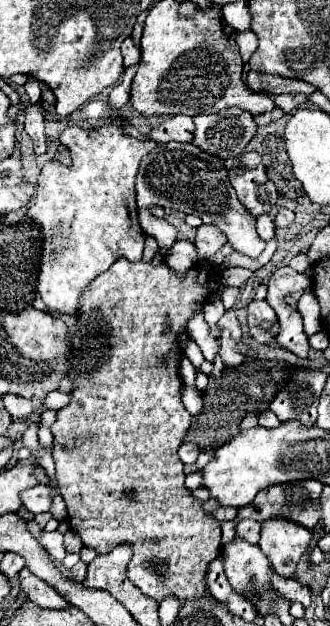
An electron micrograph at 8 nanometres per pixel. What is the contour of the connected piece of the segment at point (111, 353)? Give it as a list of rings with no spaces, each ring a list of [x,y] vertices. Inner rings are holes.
[[[120,259],[116,261],[106,273],[102,273],[100,277],[94,279],[94,283],[90,285],[90,289],[84,293],[82,297],[82,313],[78,315],[78,329],[74,331],[72,335],[72,353],[76,353],[76,347],[82,347],[84,343],[84,359],[76,365],[76,369],[72,369],[68,373],[68,377],[78,385],[74,391],[72,391],[72,403],[64,409],[58,411],[58,419],[56,423],[52,425],[52,433],[54,433],[54,463],[56,463],[56,477],[60,481],[60,493],[66,501],[66,507],[68,507],[68,523],[72,527],[74,533],[80,535],[84,547],[90,547],[94,549],[98,555],[104,555],[104,553],[110,553],[116,545],[122,545],[122,543],[128,543],[132,545],[132,559],[128,563],[128,569],[126,569],[126,575],[128,579],[148,597],[152,597],[154,601],[162,601],[166,597],[176,597],[180,601],[180,607],[186,603],[186,601],[194,601],[194,599],[212,599],[210,595],[210,589],[206,589],[206,569],[210,565],[210,561],[214,561],[218,555],[220,555],[220,523],[202,511],[202,503],[198,499],[194,499],[190,495],[190,491],[184,487],[184,463],[178,459],[178,447],[182,445],[182,437],[186,435],[188,427],[190,427],[190,421],[192,421],[192,415],[186,411],[186,407],[182,405],[182,399],[180,399],[180,387],[182,387],[182,379],[180,379],[180,373],[178,373],[178,361],[180,361],[180,345],[178,345],[178,337],[182,333],[188,333],[186,331],[186,321],[188,317],[194,313],[194,309],[198,305],[204,303],[204,299],[210,295],[210,289],[206,285],[198,285],[196,281],[196,275],[198,271],[192,269],[184,279],[176,277],[166,263],[160,263],[160,265],[154,265],[154,263],[132,263],[128,259]],[[166,319],[172,321],[172,331],[170,333],[164,333],[164,323]],[[62,445],[68,445],[70,449],[62,449]]]

